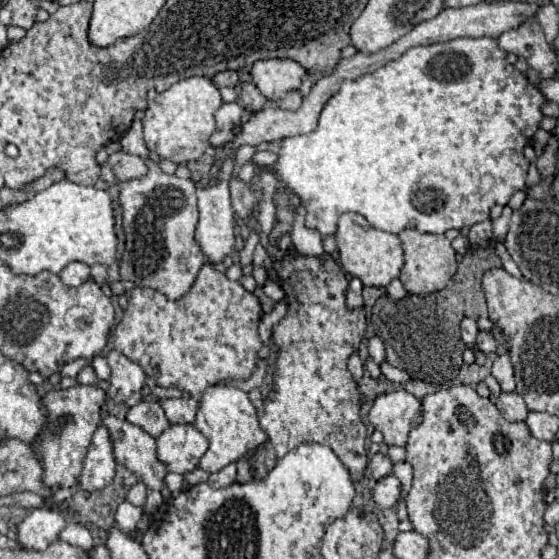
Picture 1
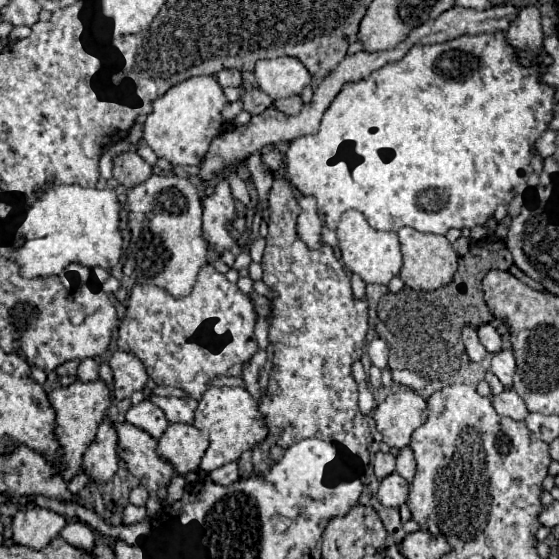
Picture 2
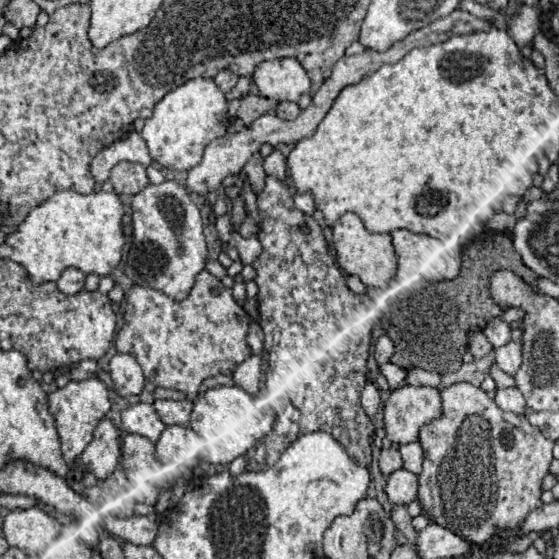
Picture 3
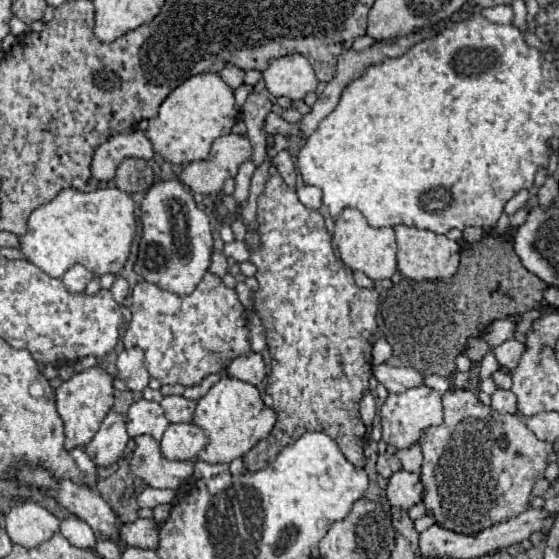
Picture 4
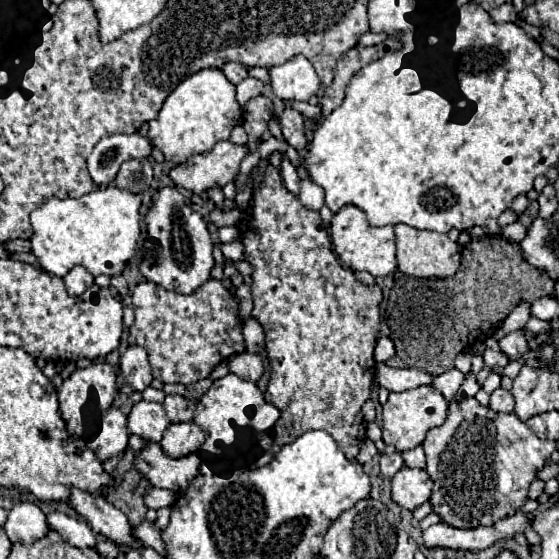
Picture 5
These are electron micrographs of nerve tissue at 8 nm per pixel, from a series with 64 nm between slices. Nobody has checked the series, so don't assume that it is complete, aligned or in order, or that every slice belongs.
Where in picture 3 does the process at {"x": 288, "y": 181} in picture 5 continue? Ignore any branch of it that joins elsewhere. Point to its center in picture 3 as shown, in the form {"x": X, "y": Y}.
{"x": 275, "y": 165}

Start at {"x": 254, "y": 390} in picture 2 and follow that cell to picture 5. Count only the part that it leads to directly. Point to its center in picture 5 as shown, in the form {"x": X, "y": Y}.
{"x": 249, "y": 367}

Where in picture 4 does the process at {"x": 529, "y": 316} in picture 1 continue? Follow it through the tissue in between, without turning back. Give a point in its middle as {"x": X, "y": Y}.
{"x": 540, "y": 382}

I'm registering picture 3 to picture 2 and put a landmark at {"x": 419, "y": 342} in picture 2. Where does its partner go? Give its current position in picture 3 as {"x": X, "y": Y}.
{"x": 423, "y": 339}

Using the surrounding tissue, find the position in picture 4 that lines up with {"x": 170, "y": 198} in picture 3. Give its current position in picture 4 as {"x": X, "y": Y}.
{"x": 174, "y": 195}

